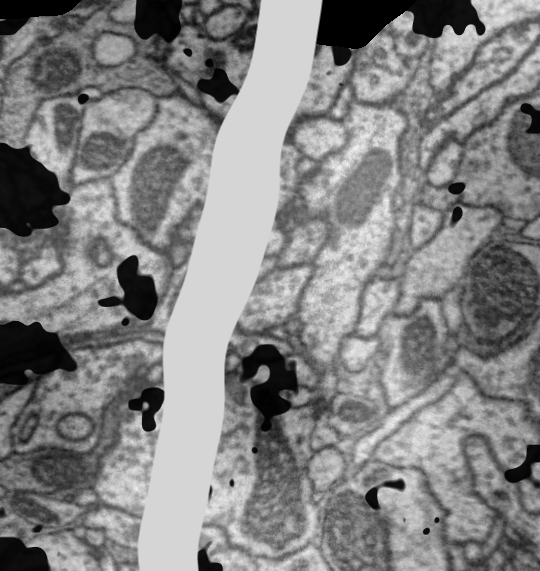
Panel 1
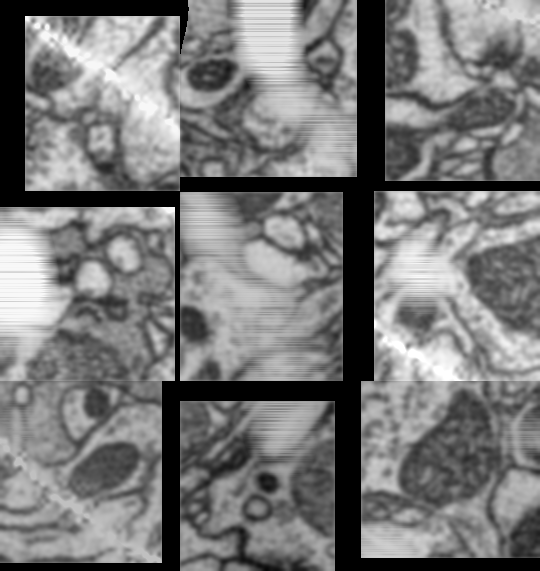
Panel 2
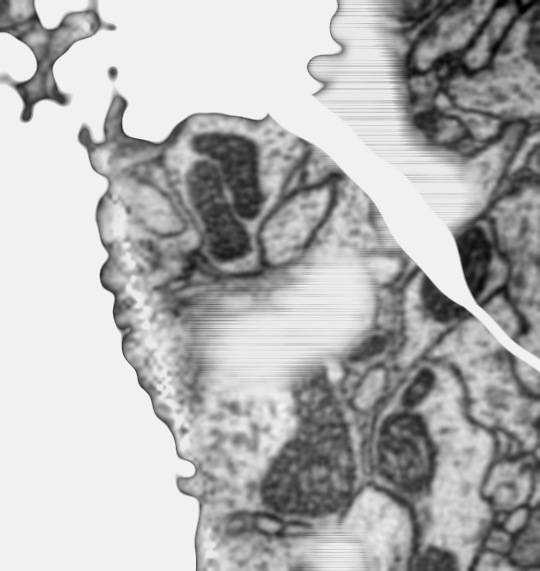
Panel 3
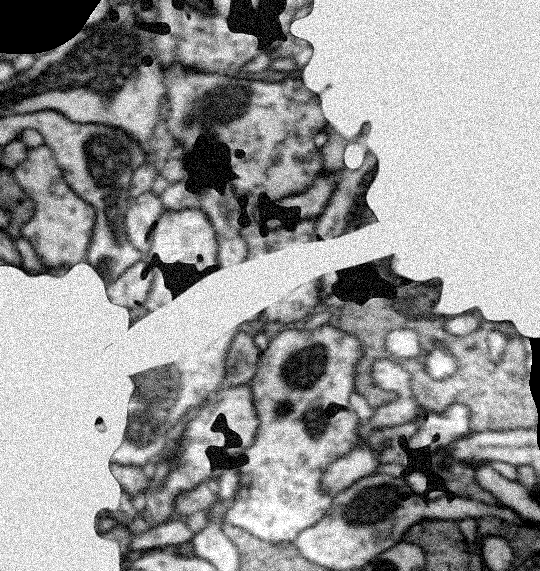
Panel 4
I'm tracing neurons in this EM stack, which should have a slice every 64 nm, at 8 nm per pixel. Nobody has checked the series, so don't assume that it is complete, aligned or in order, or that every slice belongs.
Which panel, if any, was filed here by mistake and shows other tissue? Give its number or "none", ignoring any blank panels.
none

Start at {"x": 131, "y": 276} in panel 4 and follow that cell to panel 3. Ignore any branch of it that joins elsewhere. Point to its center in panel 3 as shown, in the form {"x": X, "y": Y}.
{"x": 482, "y": 171}

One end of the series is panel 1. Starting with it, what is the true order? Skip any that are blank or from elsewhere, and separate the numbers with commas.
1, 3, 2, 4

